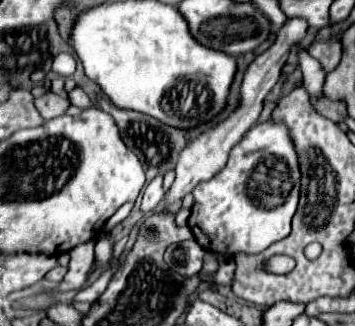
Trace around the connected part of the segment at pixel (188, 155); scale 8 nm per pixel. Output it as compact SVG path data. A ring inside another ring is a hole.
M292 17L286 19L286 23L278 29L276 33L276 41L274 45L260 53L248 67L246 75L244 75L244 83L240 89L240 107L222 123L218 123L214 129L204 131L200 137L196 137L194 141L190 141L190 145L186 145L186 149L180 153L178 165L176 165L176 179L172 183L172 187L166 191L164 195L164 209L168 209L168 205L178 205L188 193L192 193L192 189L200 183L200 181L208 181L212 179L228 161L228 153L230 149L246 135L246 131L258 121L260 111L262 111L262 99L270 93L270 89L278 83L280 75L282 75L282 67L286 65L286 59L290 55L292 45L298 45L308 33L308 23L306 19L300 17Z

